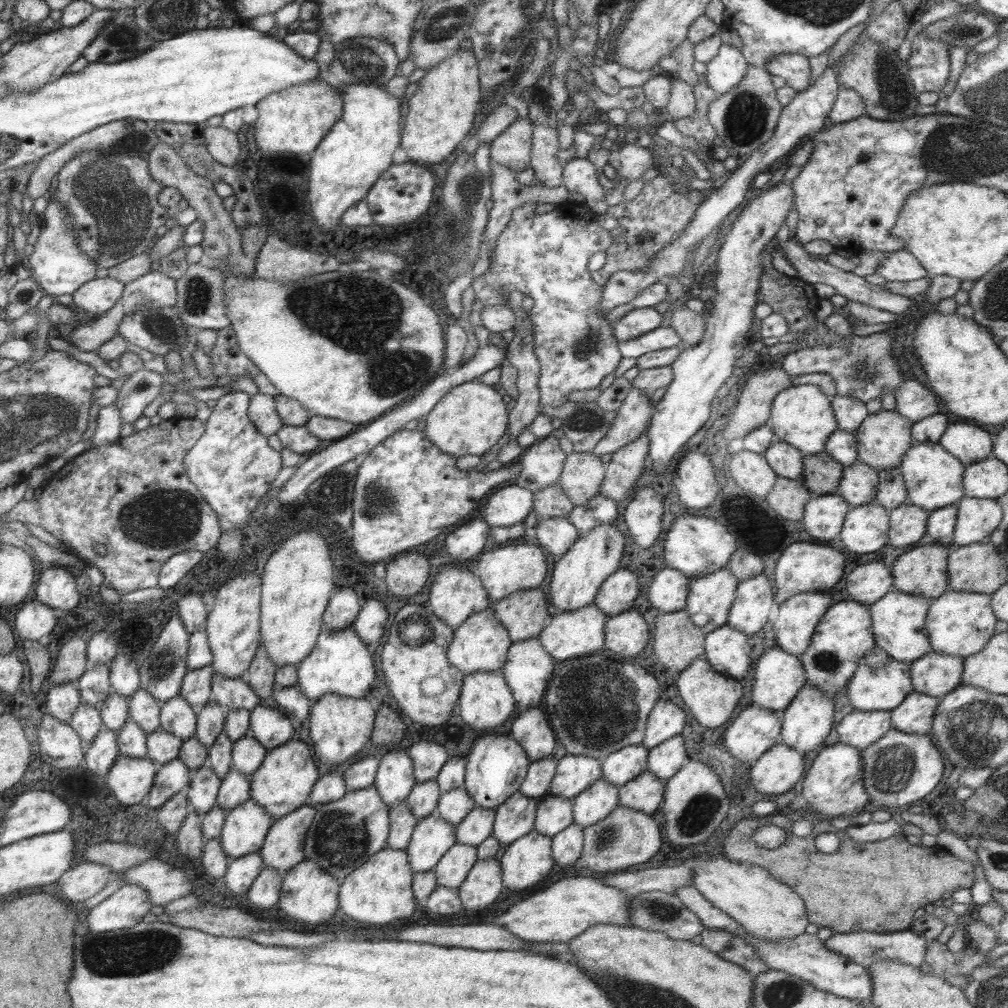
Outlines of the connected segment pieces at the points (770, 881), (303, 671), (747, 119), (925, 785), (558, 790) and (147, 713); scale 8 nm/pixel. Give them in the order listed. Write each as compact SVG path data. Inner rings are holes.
M710 858L707 864L698 865L694 870L694 879L691 884L698 892L707 898L716 908L720 908L743 928L747 935L767 941L777 941L794 938L806 933L809 924L807 910L803 898L787 884L780 882L763 866L748 863L747 861L733 861L725 858Z
M325 626L317 636L312 652L297 666L298 690L303 696L316 702L326 694L364 698L376 682L373 650L358 636L353 626L345 629L332 629Z
M749 64L742 80L730 92L718 95L709 104L708 118L712 131L722 138L729 154L740 158L760 148L773 135L782 109L770 72L766 67Z
M890 728L882 739L876 740L876 743L870 744L869 748L861 750L861 756L864 764L864 786L871 800L878 800L884 806L899 807L903 804L909 805L924 798L932 792L936 785L942 780L944 774L944 760L942 754L928 735L914 735L900 732L896 728Z
M567 754L556 764L556 775L552 779L548 794L560 795L572 800L579 792L586 790L594 781L602 779L602 766L596 758Z
M138 688L134 692L134 696L129 699L130 719L136 722L146 734L152 734L154 730L161 728L161 706L162 704L144 690Z

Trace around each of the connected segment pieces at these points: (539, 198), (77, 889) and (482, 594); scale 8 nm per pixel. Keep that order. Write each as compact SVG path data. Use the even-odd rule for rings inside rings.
M490 158L490 172L491 175L491 200L494 202L494 207L489 211L489 220L487 222L484 240L488 243L489 254L492 255L494 248L496 248L496 242L498 242L498 236L502 235L502 232L506 229L514 211L518 207L522 207L524 203L528 203L531 200L532 203L550 203L556 206L561 206L568 202L568 196L570 196L570 191L562 184L554 188L540 186L529 187L528 185L523 185L518 181L516 174L518 171L513 171L511 168L503 167L498 163L492 161Z
M82 861L60 881L59 890L69 904L84 902L105 888L113 874L110 865Z
M451 562L442 567L430 586L430 600L426 604L438 618L442 619L448 626L457 629L468 616L480 612L491 606L492 600L488 596L481 578L474 575L466 564L454 564Z

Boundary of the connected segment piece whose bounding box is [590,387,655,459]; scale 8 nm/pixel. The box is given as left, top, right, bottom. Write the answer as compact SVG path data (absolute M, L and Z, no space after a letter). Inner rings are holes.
M632 387L617 410L616 420L610 430L590 453L607 459L613 452L637 439L650 426L654 408L648 393Z

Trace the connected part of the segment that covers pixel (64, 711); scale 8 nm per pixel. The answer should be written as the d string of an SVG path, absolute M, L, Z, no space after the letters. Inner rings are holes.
M68 681L66 684L52 686L48 692L47 699L47 713L50 714L52 718L64 722L64 724L71 722L74 711L76 711L82 703L76 681Z

